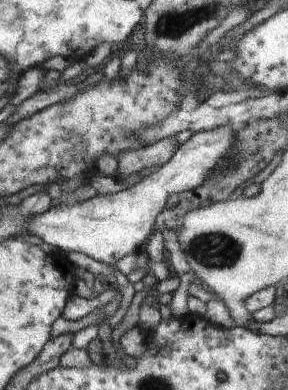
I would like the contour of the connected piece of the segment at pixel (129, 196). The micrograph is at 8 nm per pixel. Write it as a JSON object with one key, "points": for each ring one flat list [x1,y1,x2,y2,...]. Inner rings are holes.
{"points":[[224,125,194,133,156,172,123,191,98,194,80,203,64,201,59,207,52,207,48,212,35,216,29,224,29,232,54,248,83,252,94,260,116,265,121,258,141,252,155,232,156,217,166,208,170,195,188,193,199,187,216,163,226,158,237,141,235,132,230,125]]}

